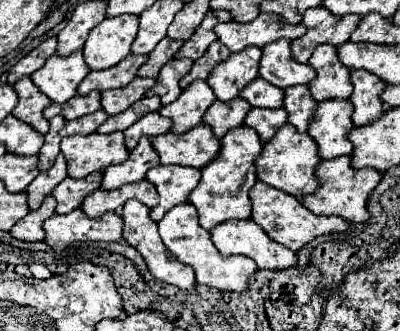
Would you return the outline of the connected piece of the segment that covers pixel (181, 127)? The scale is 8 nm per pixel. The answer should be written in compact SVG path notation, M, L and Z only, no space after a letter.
M199 80L199 82L193 82L191 86L187 86L175 102L161 106L159 112L173 120L171 132L183 134L203 122L207 108L215 100L217 100L217 96L213 94L211 86L205 80Z

